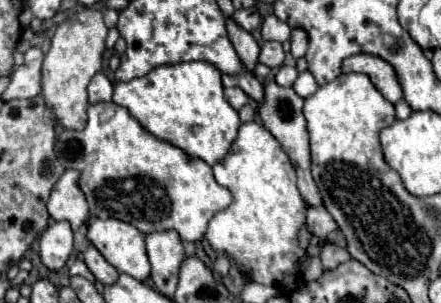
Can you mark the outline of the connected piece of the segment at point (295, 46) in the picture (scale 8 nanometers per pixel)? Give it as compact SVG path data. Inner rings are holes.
M295 27L293 31L291 31L291 55L295 57L295 59L299 59L299 57L303 57L305 55L305 51L307 51L307 33L303 31L303 29L299 29L299 27Z

